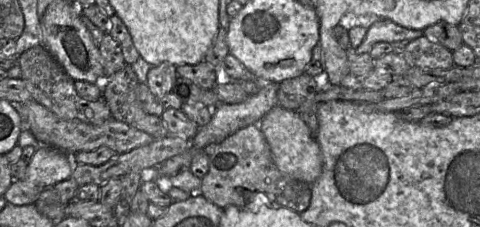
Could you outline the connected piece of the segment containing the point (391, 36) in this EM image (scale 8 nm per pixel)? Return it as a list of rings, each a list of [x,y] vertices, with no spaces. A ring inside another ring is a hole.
[[[379,18],[368,29],[363,42],[355,50],[355,54],[370,52],[373,45],[379,42],[394,43],[397,41],[411,41],[423,35],[421,30],[404,28],[389,19]]]

